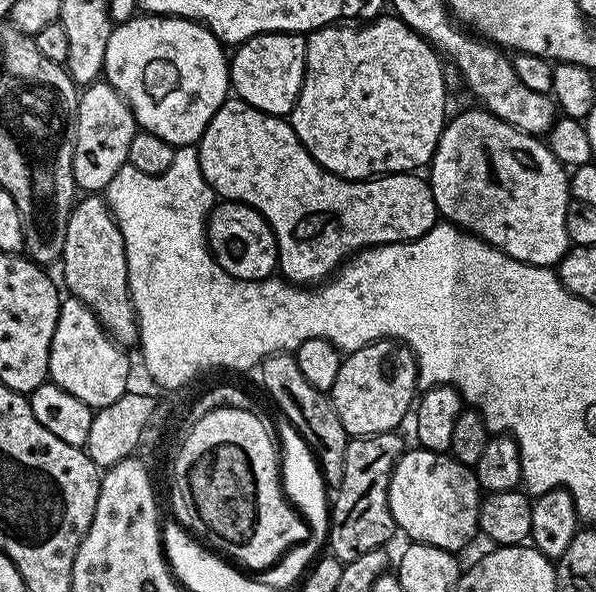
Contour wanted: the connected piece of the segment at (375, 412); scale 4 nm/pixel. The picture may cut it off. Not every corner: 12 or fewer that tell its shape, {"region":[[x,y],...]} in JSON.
{"region":[[396,340],[353,350],[330,391],[350,436],[387,434],[418,397]]}

